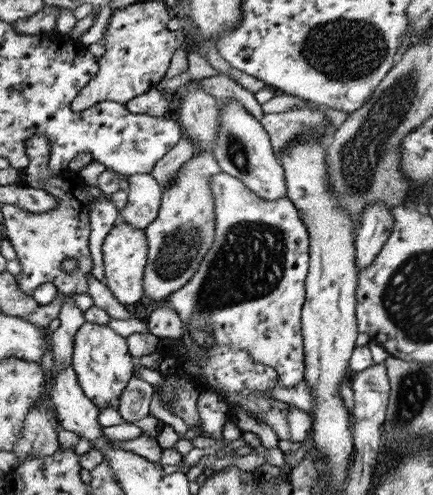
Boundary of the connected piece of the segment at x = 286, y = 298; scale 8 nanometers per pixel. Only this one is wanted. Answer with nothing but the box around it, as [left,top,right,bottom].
[166,172,309,388]

